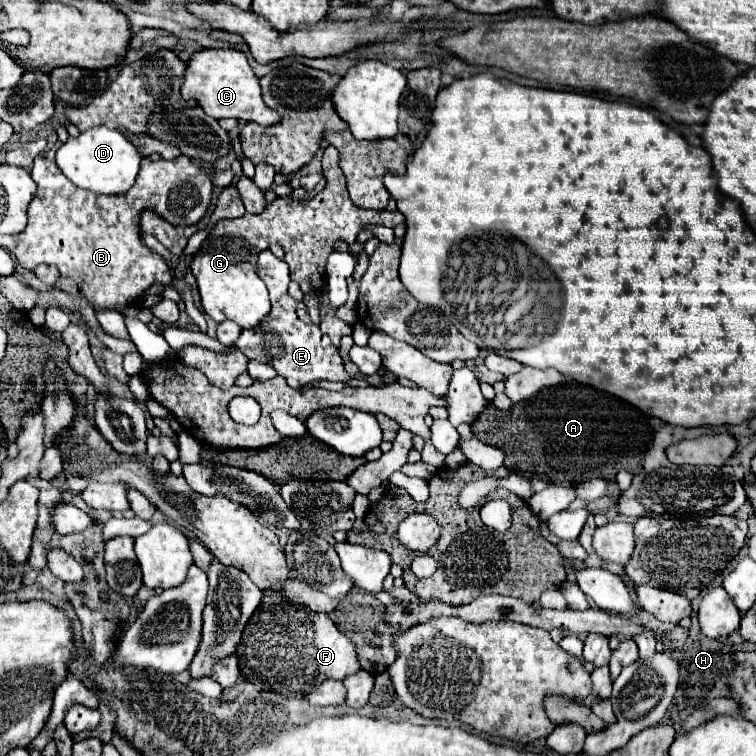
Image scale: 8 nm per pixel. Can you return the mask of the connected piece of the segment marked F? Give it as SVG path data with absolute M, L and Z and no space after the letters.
M271 590L249 618L237 658L241 662L241 674L249 682L255 682L261 690L267 686L267 690L275 690L285 698L305 698L325 678L343 680L361 668L353 642L339 632L327 614L297 606Z

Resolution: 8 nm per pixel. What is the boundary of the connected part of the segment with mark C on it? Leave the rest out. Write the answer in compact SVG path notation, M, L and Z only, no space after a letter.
M205 48L195 52L187 62L181 96L185 100L195 100L205 110L205 114L215 120L237 118L257 122L261 126L273 126L279 122L279 114L269 110L261 98L259 78L253 74L247 56L235 48Z

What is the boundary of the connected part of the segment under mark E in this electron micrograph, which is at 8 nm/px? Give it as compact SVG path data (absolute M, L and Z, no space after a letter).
M261 250L257 258L257 276L267 284L273 308L255 328L241 330L241 336L237 338L235 346L249 360L271 364L277 370L277 374L287 380L291 388L301 388L315 380L333 380L333 382L349 380L351 376L343 368L341 354L331 344L329 336L321 334L319 326L311 322L307 306L301 300L295 300L287 294L287 286L289 286L287 262L273 256L271 250Z

